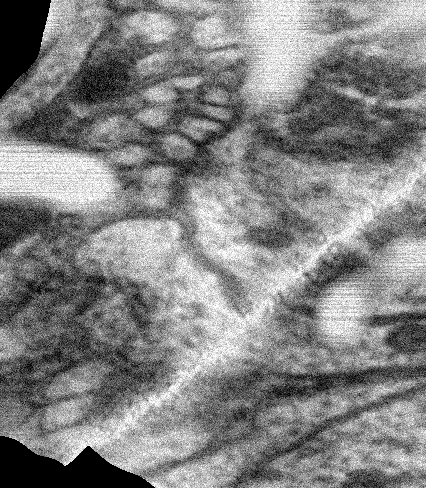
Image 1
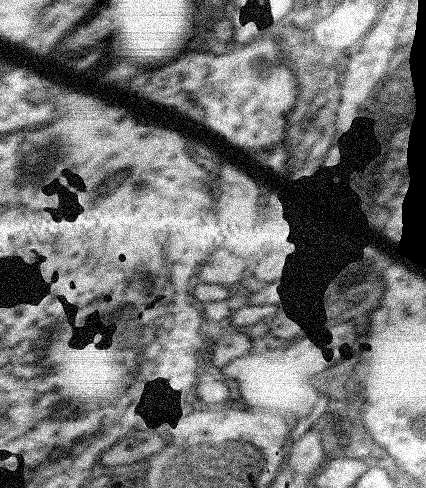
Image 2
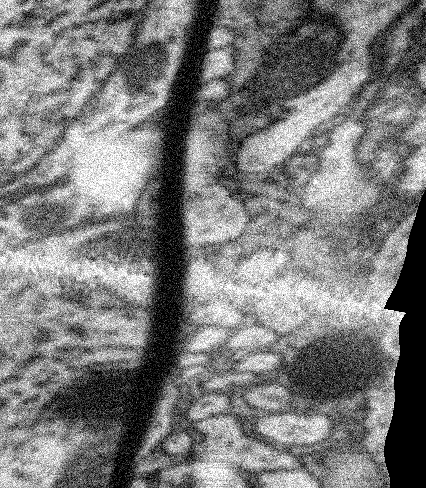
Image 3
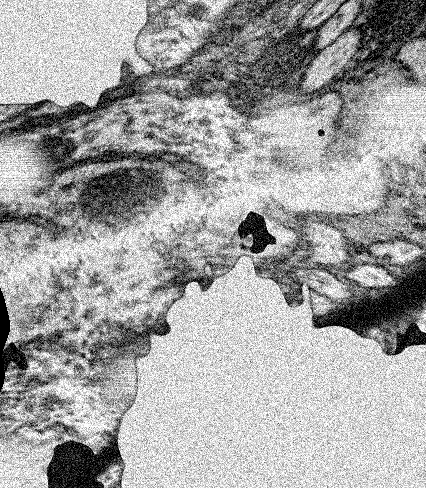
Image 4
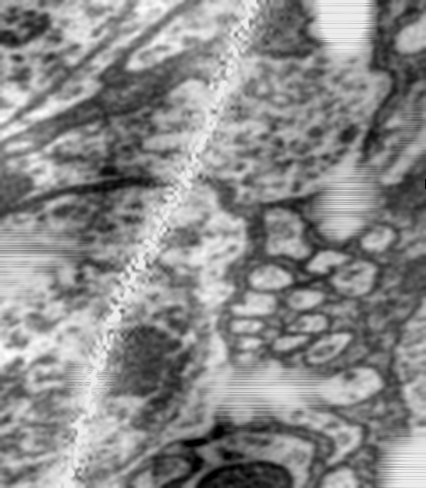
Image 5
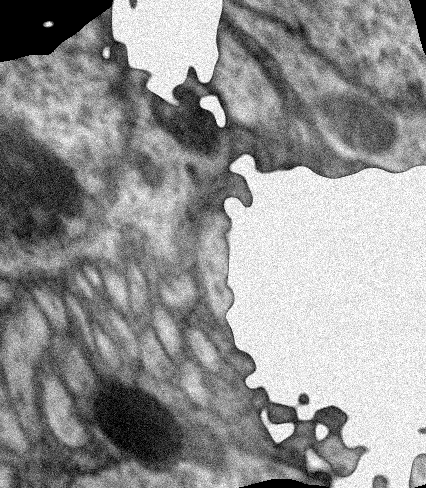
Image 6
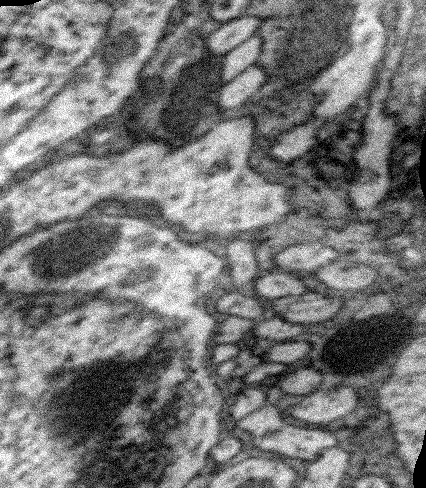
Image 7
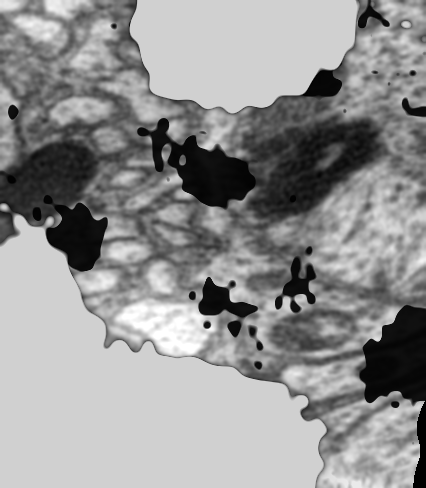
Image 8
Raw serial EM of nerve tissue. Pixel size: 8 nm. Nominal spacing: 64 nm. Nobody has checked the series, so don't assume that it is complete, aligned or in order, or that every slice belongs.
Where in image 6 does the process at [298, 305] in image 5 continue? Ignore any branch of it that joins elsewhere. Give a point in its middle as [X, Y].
[128, 342]

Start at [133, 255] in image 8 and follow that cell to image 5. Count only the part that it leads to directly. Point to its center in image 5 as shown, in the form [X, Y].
[324, 261]

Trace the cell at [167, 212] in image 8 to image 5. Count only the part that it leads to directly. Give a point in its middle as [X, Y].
[253, 304]

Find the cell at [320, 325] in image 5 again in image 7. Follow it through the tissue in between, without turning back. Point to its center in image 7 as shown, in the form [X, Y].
[289, 352]

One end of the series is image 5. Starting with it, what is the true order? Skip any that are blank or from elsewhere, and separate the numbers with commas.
5, 2, 1, 4, 7, 3, 6, 8

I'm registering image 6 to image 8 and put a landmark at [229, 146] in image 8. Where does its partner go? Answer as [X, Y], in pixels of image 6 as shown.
[33, 246]

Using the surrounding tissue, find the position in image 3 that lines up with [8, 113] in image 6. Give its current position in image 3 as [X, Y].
[30, 390]

